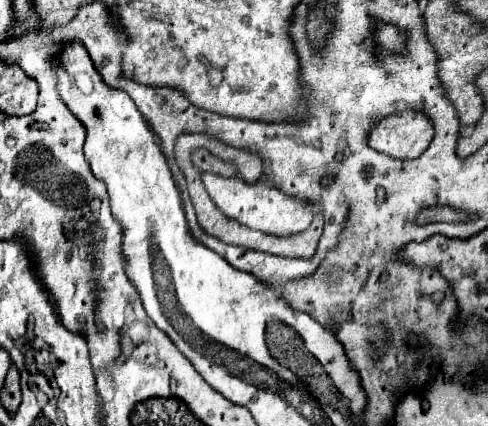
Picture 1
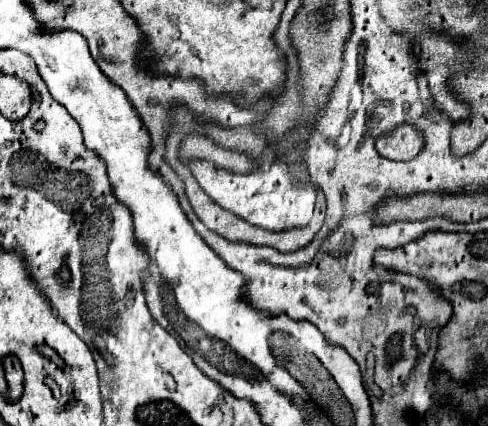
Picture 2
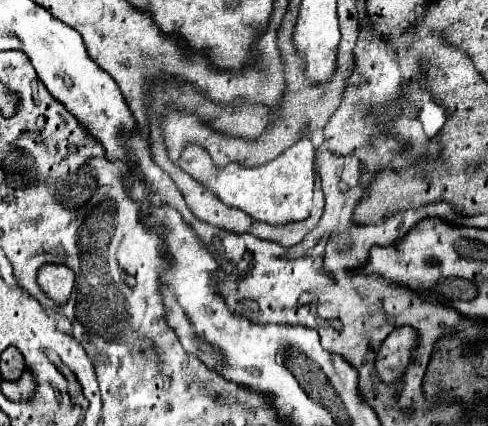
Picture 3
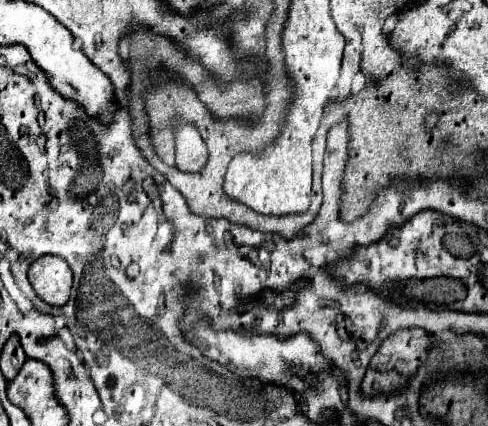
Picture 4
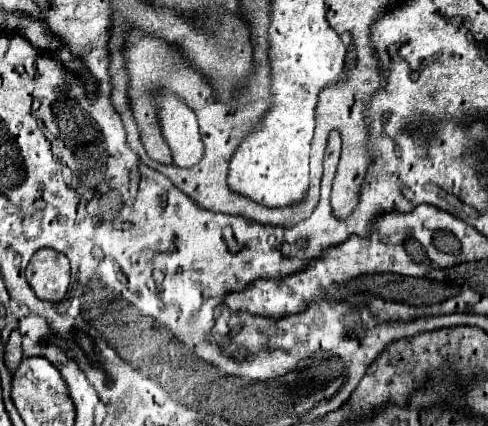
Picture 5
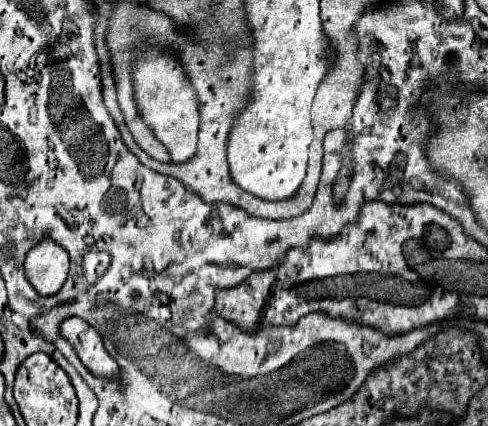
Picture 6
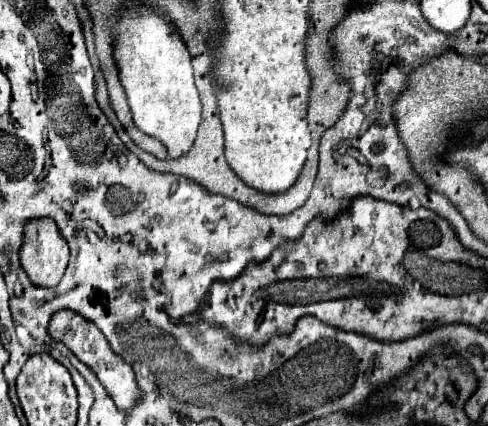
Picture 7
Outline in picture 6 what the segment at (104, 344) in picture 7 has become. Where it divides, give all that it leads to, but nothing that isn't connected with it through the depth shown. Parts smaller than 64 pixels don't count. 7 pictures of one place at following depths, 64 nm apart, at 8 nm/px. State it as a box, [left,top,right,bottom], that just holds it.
[58,318,122,380]

